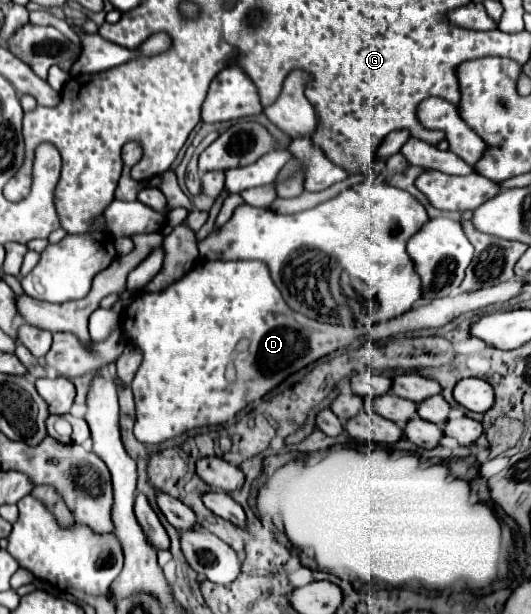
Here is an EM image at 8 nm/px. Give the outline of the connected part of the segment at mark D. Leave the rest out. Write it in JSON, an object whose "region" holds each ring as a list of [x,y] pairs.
{"region":[[[202,261],[198,263],[190,273],[186,273],[180,281],[174,285],[166,287],[162,293],[140,293],[128,309],[122,313],[122,329],[124,335],[130,343],[142,349],[144,361],[132,381],[132,393],[134,393],[134,403],[136,403],[136,419],[134,419],[134,435],[142,443],[154,443],[160,445],[162,441],[168,441],[188,429],[204,427],[204,425],[222,425],[228,423],[240,409],[244,409],[248,403],[264,397],[268,391],[272,391],[278,383],[282,383],[288,375],[300,371],[308,363],[336,351],[338,347],[344,347],[352,341],[356,341],[364,331],[360,329],[350,329],[350,327],[336,327],[336,325],[326,325],[318,321],[310,321],[308,317],[302,317],[300,313],[294,313],[282,299],[278,287],[274,285],[266,265],[262,261]]]}

